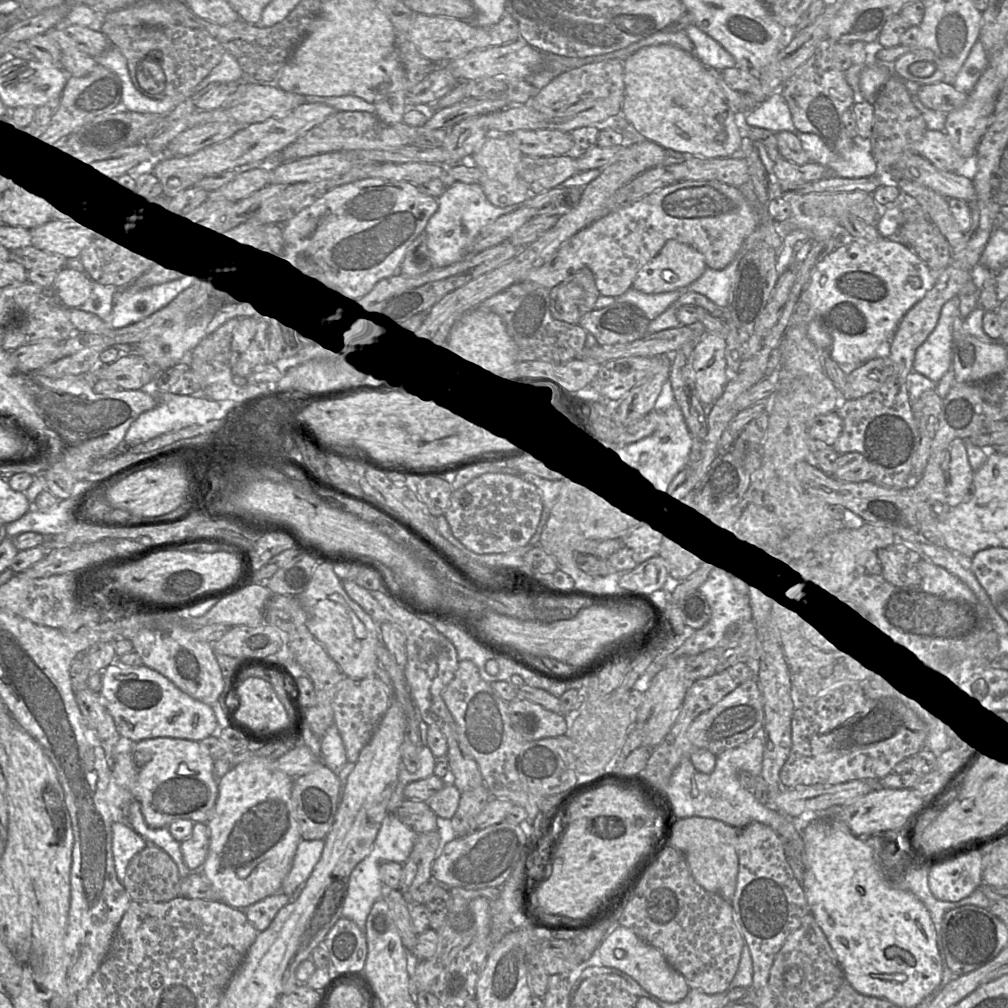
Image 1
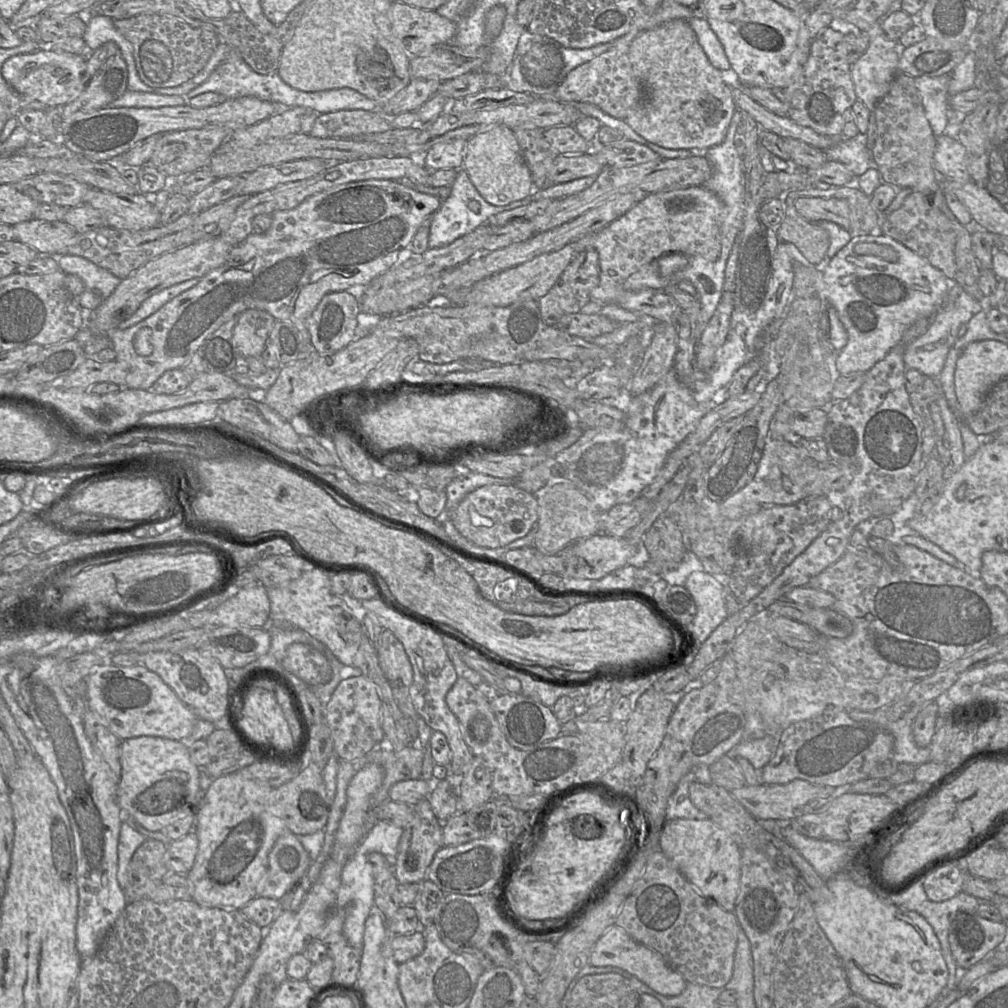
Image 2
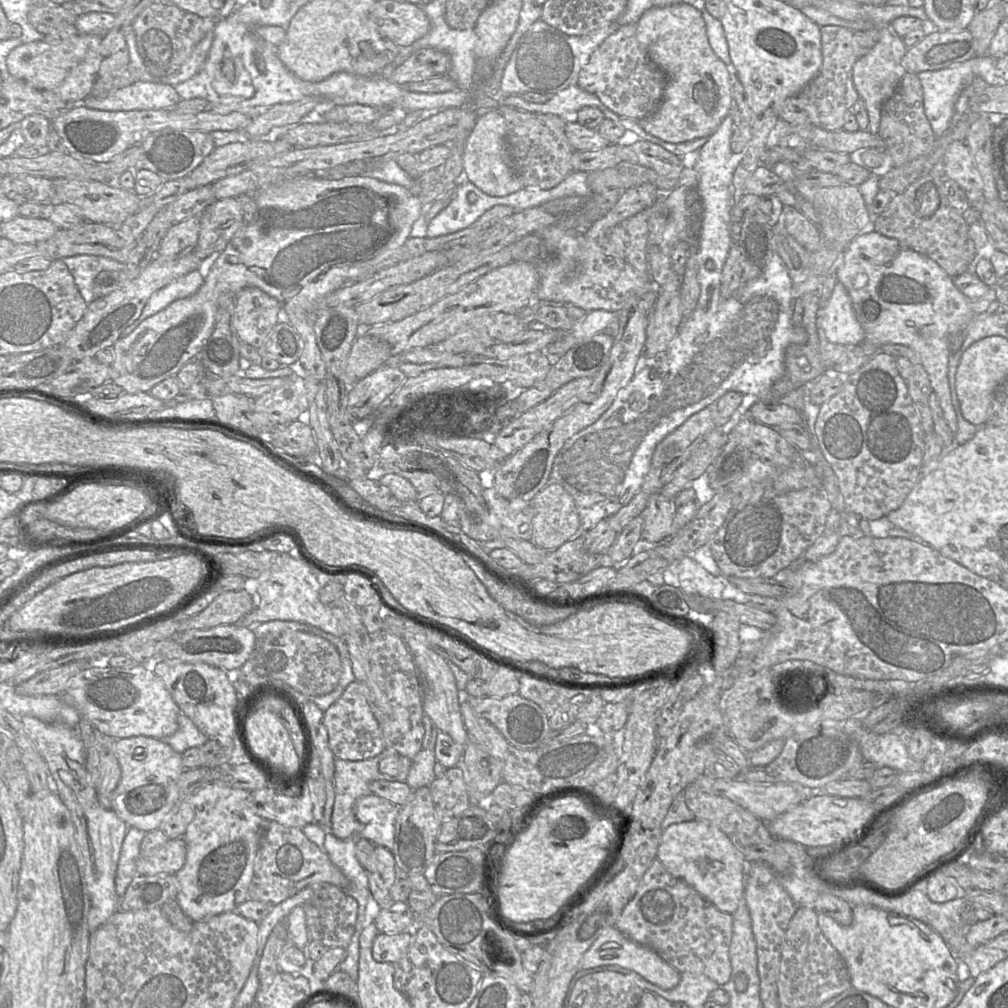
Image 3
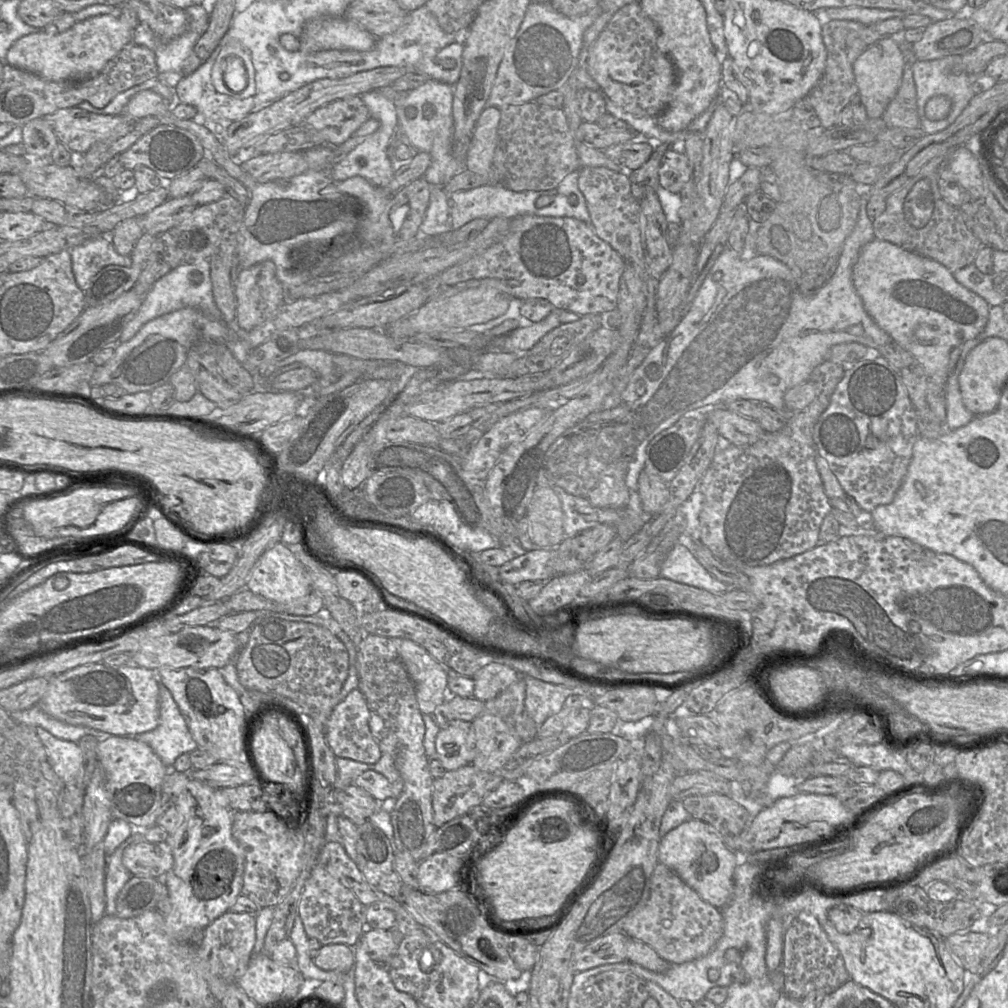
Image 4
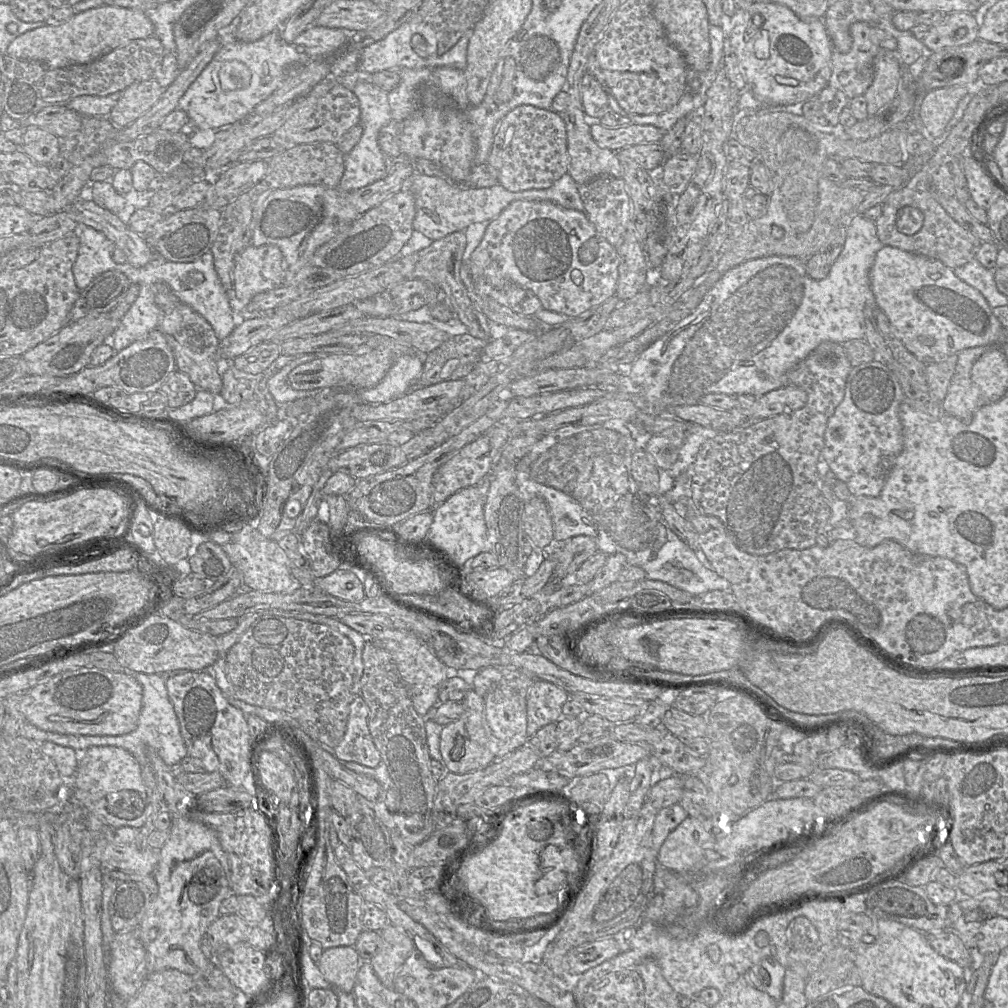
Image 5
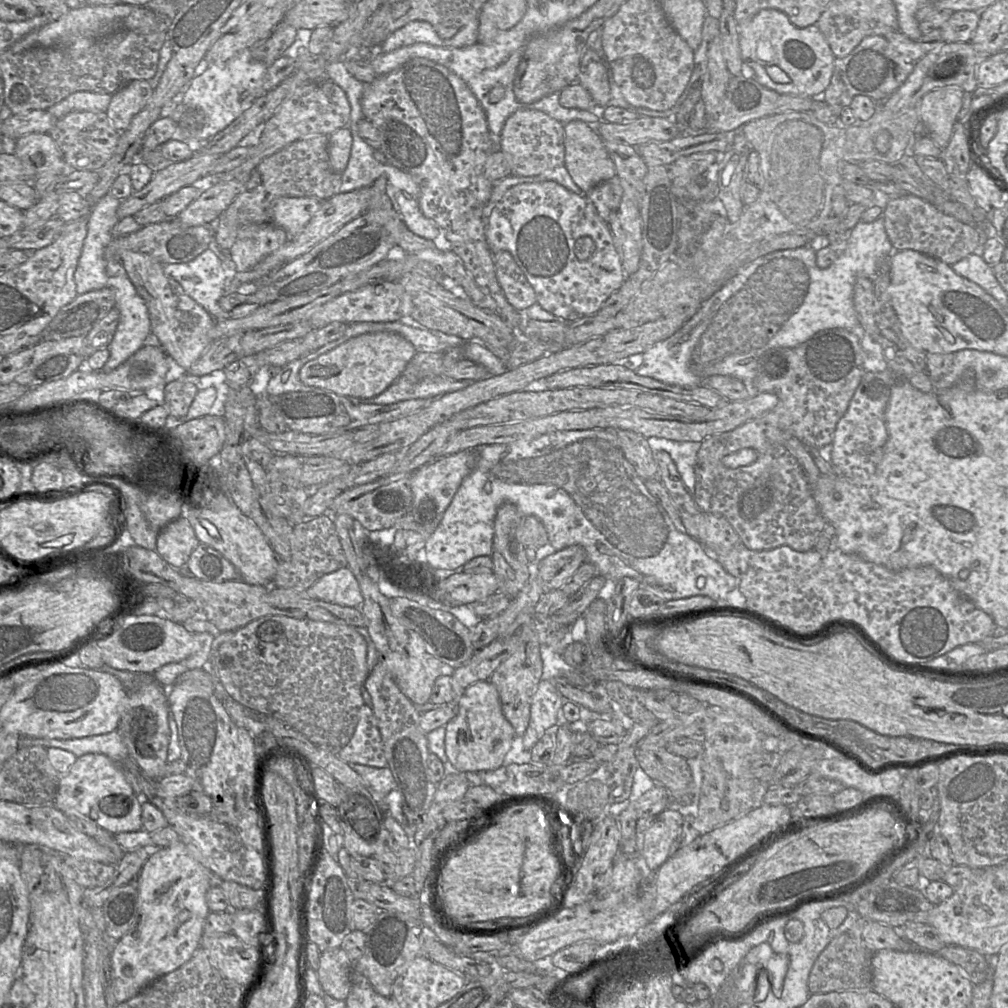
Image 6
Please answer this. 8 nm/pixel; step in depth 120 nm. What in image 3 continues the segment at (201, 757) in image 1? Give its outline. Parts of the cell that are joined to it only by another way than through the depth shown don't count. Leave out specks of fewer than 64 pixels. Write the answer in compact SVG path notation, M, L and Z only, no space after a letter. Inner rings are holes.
M148 736L116 739L114 748L121 768L121 778L112 793L111 808L128 827L133 826L145 832L161 828L169 812L179 802L178 779L185 770L181 754L164 740Z

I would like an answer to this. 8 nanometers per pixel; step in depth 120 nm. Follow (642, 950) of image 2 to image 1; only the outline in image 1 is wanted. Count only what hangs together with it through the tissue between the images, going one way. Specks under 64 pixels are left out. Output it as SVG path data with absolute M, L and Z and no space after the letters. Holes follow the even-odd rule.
M616 925L594 952L594 960L605 967L616 968L631 976L644 990L667 1003L677 1003L688 994L685 978L672 968L663 954L640 939L630 929Z

